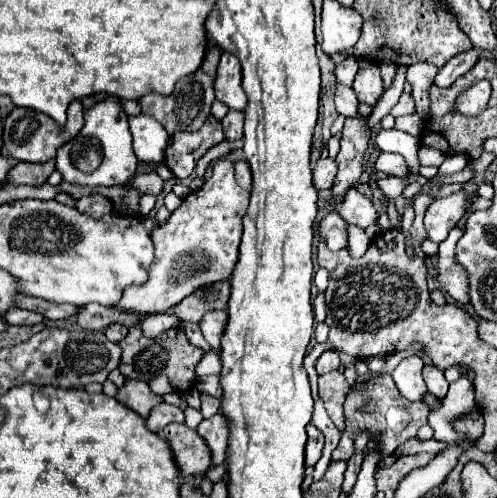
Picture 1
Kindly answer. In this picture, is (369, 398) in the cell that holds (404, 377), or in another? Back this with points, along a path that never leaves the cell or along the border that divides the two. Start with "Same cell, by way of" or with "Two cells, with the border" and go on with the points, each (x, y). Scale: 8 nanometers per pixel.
Two cells, with the border (392, 376), (401, 396), (411, 402), (420, 402), (422, 400)

